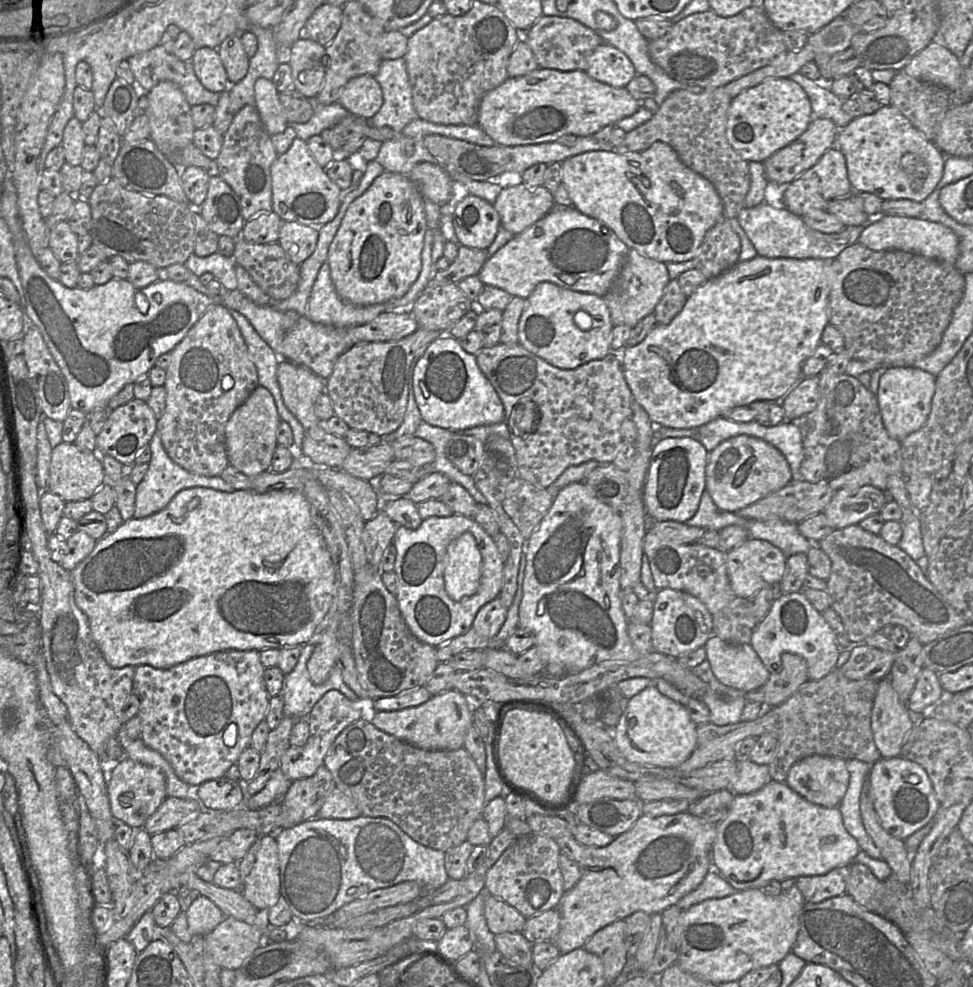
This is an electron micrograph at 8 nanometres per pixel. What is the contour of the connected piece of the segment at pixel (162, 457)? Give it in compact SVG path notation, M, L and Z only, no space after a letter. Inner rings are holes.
M158 431L154 433L149 446L151 449L151 459L148 463L149 467L145 476L136 486L133 518L141 519L161 511L168 505L168 503L178 492L187 488L205 487L223 492L232 492L235 490L234 487L225 482L220 476L205 476L195 474L174 462L168 456Z

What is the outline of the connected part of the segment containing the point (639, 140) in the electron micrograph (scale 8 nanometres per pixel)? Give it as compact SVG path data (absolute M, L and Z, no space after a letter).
M723 86L704 88L701 93L675 90L662 102L650 120L626 133L624 141L616 149L620 153L642 152L656 141L668 144L687 167L701 174L714 185L723 201L724 217L737 218L745 207L745 198L751 185L751 174L749 162L734 150L727 139L728 109L732 99Z

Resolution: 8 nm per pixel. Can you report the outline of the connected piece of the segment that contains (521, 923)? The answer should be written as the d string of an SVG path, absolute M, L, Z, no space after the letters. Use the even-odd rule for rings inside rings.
M488 891L484 912L487 925L494 935L522 932L527 920L514 907L492 896Z

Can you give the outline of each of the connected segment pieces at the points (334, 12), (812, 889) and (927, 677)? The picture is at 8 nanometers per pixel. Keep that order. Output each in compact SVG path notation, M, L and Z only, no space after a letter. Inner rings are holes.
M324 3L307 20L304 36L326 47L339 31L342 17L343 7Z
M849 866L837 867L824 875L801 876L795 885L801 891L805 902L821 903L846 893Z
M924 666L909 697L907 707L909 711L915 713L926 713L939 702L943 692L938 674Z

